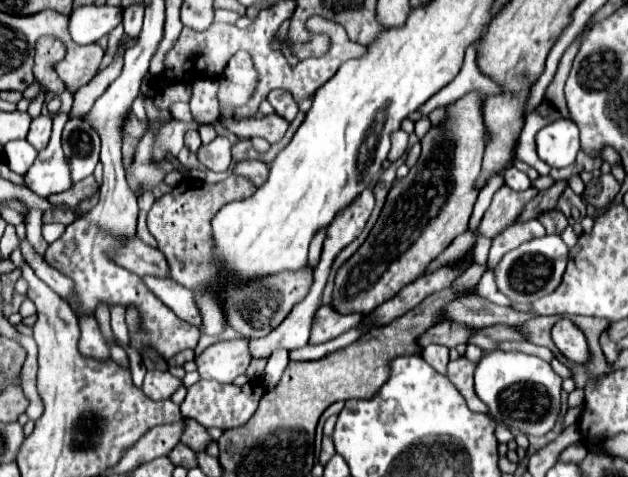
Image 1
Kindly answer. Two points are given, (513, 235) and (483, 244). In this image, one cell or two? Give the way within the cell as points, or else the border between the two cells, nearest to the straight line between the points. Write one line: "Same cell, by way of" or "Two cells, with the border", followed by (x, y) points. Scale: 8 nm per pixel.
Two cells, with the border (489, 263), (488, 258), (490, 254), (490, 248), (492, 247), (492, 239)

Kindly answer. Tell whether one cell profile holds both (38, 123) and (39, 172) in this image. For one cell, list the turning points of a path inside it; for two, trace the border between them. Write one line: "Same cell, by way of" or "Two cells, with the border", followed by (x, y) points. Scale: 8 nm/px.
Two cells, with the border (38, 151), (42, 151), (44, 150), (44, 148), (46, 148), (46, 146), (48, 146), (53, 126), (53, 115)

